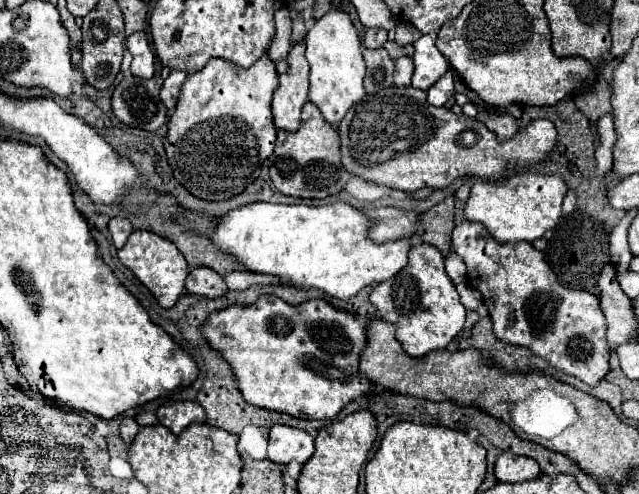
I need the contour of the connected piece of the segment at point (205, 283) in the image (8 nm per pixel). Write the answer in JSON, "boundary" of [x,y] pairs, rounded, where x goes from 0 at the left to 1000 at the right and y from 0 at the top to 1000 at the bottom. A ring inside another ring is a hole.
{"boundary":[[[310,536],[297,549],[297,557],[291,565],[291,585],[294,585],[294,593],[316,597],[316,601],[344,601],[344,597],[351,597],[351,589],[357,581],[335,545],[329,545],[322,536]]]}

